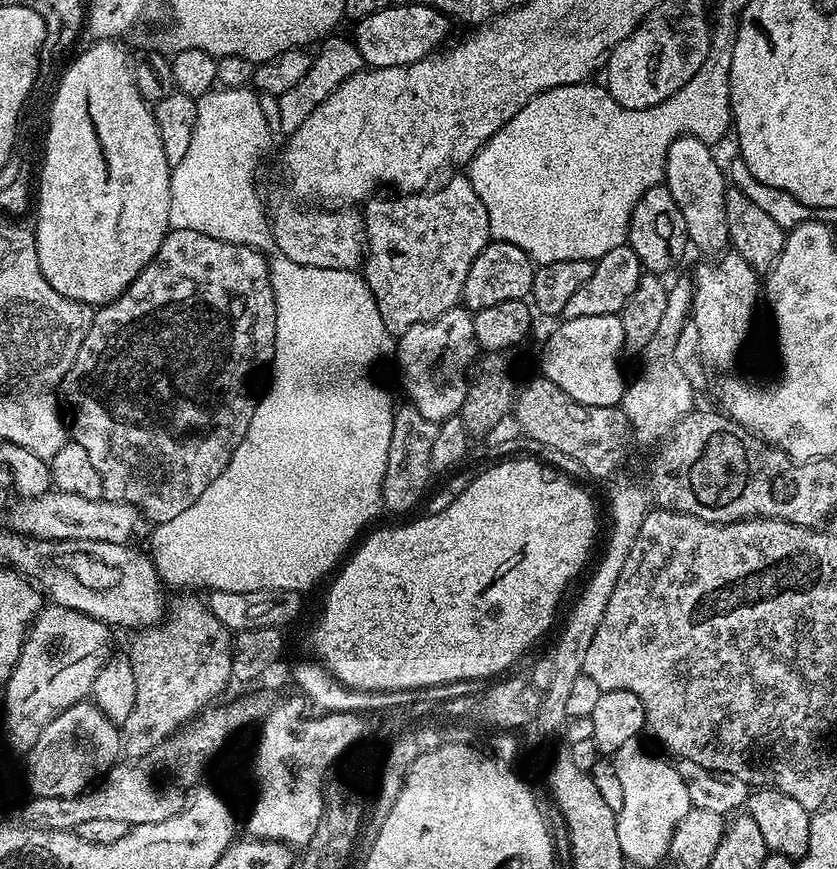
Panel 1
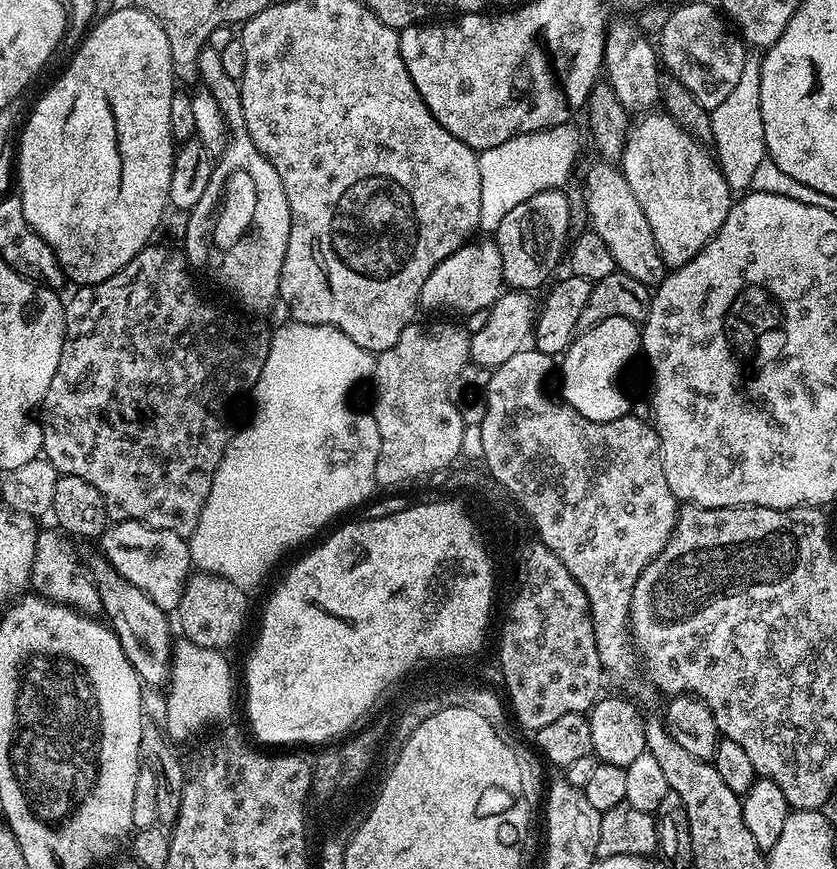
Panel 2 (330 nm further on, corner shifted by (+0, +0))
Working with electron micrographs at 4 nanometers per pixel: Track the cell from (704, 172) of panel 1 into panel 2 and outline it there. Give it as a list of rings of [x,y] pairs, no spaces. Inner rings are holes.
[[[613,19],[604,33],[604,66],[608,72],[606,83],[618,94],[618,102],[629,114],[644,114],[655,109],[661,103],[659,78],[662,73],[662,61],[649,39],[630,19]]]

